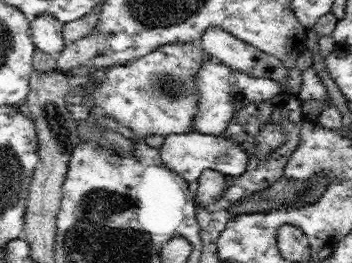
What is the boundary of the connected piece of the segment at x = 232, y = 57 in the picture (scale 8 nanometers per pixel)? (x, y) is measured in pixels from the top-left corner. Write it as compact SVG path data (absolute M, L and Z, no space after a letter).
M220 27L207 28L202 40L203 51L208 57L221 60L232 70L251 77L269 78L277 82L282 91L286 91L284 84L289 69L276 56L240 41Z

